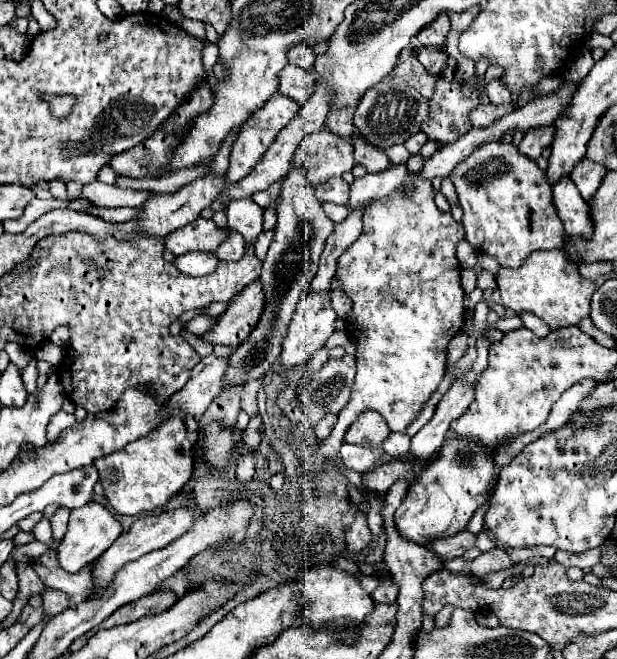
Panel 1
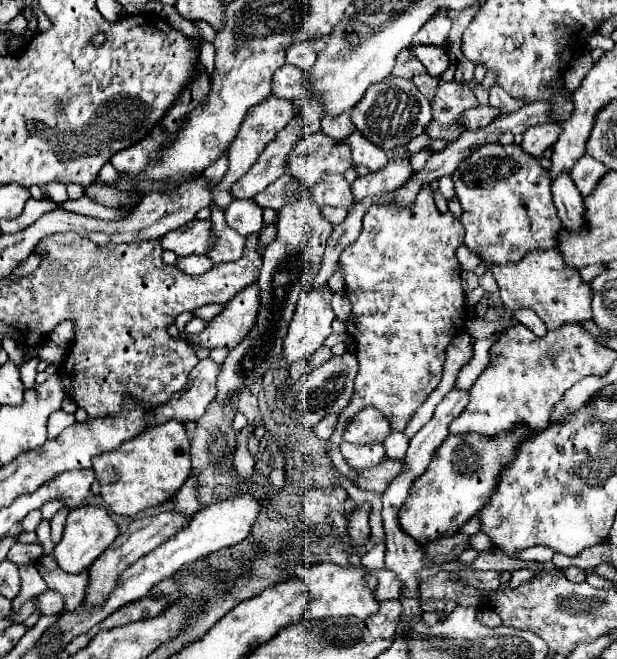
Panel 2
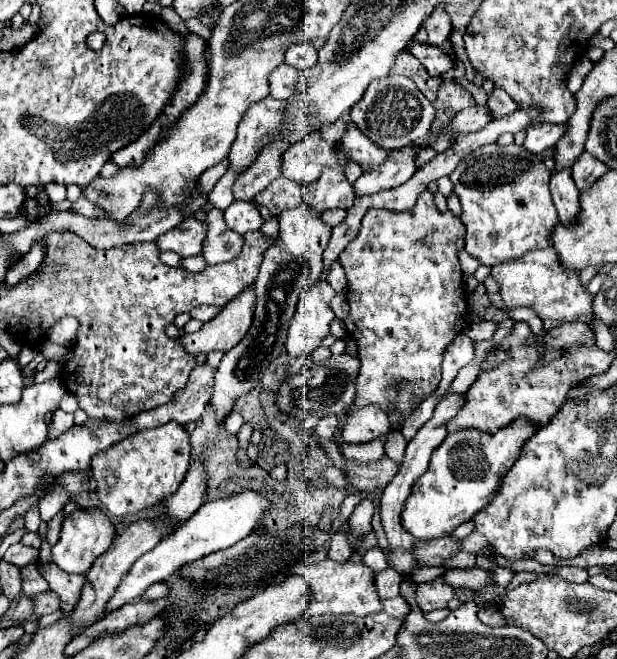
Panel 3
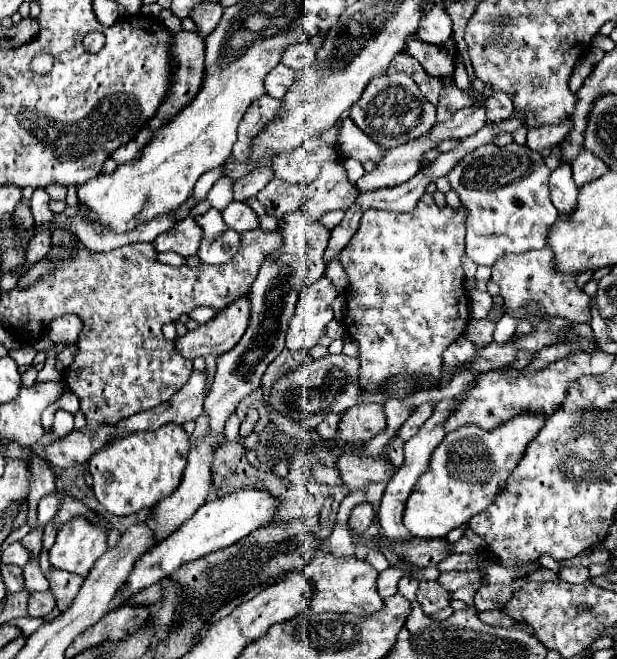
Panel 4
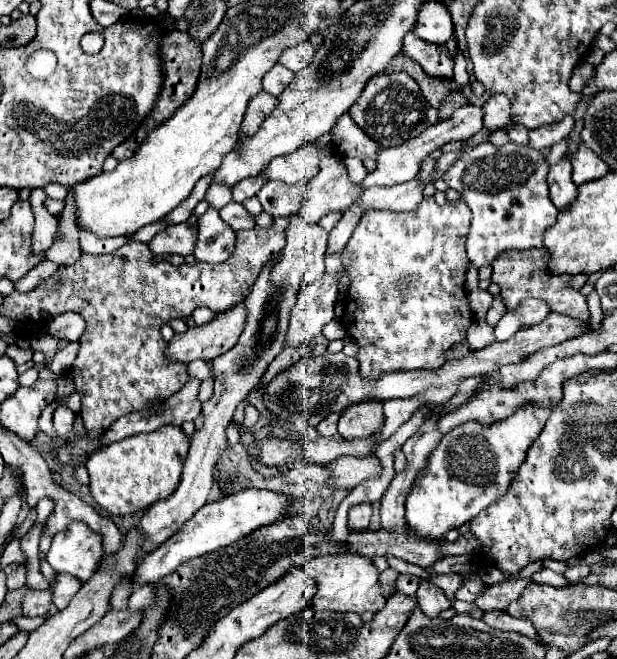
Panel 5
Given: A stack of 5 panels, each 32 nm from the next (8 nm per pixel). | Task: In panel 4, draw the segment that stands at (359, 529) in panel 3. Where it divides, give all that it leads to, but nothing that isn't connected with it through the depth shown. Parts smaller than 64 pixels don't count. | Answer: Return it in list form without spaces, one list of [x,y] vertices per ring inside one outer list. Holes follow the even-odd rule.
[[[362,502],[358,506],[354,506],[354,510],[350,512],[350,520],[348,520],[348,526],[356,532],[356,534],[362,534],[370,522],[372,522],[372,516],[374,516],[374,508],[370,502]]]

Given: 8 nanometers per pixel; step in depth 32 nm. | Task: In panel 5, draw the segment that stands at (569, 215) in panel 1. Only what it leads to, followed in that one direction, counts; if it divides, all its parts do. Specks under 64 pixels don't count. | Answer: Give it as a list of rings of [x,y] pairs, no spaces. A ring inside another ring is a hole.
[[[564,156],[562,160],[558,160],[556,164],[550,166],[548,186],[550,186],[550,198],[558,210],[566,208],[568,204],[574,202],[576,184],[572,182],[572,164],[570,164],[568,156]]]

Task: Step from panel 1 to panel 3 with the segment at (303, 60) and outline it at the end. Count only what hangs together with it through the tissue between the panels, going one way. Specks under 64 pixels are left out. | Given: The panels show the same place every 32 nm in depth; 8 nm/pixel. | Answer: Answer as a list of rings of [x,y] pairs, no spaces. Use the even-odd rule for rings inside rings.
[[[300,42],[300,44],[294,44],[292,48],[288,48],[284,62],[294,66],[296,70],[306,70],[312,64],[316,64],[316,60],[318,60],[316,48],[310,42]]]

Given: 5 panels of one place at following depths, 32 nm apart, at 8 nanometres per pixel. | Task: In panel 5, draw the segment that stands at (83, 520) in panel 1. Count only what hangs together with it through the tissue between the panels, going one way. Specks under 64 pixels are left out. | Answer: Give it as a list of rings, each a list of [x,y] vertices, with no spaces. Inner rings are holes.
[[[74,522],[68,530],[52,538],[46,560],[56,572],[72,574],[86,584],[102,560],[102,538],[88,530],[86,524]]]

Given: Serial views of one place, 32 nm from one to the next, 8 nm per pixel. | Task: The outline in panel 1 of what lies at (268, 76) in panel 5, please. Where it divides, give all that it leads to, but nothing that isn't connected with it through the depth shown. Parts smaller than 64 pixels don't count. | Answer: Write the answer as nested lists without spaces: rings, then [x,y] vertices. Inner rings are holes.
[[[286,64],[278,76],[278,94],[290,96],[296,102],[306,102],[314,92],[314,76],[312,72],[304,72],[294,64]]]

